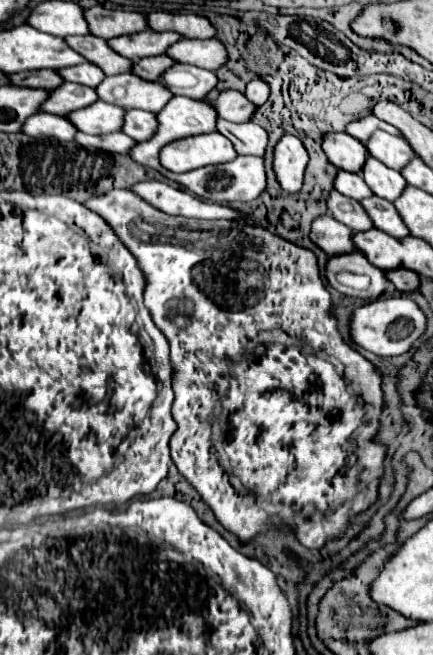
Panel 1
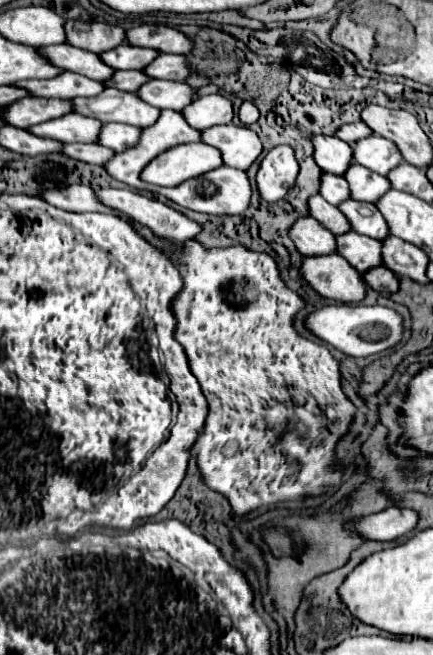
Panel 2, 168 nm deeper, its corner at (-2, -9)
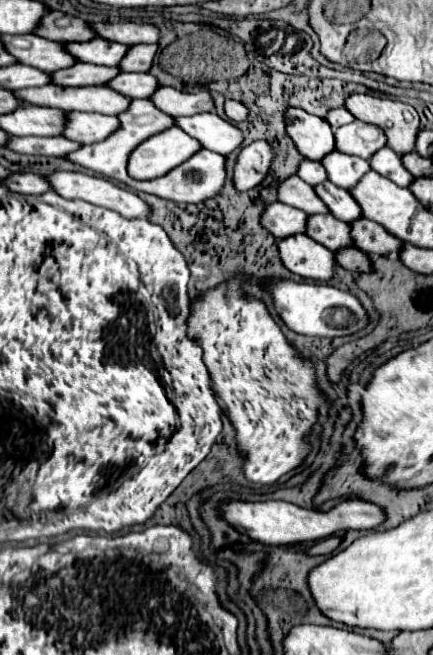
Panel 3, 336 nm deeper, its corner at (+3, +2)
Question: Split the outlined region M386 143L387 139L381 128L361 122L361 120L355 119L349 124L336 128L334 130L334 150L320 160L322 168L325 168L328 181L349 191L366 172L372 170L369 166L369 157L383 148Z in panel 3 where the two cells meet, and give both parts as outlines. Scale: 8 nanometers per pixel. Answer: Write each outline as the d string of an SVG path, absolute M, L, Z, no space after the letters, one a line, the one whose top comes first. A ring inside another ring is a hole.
M355 119L334 130L334 149L364 160L368 160L386 143L387 139L381 128L361 120Z
M335 149L320 161L322 168L325 168L328 181L348 191L357 184L366 172L372 170L368 160L358 158L358 156L346 155Z

